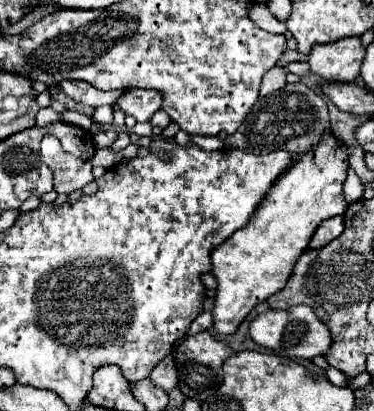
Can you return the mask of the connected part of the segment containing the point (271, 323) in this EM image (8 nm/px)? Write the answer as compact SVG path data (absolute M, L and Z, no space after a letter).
M298 305L298 307L286 309L286 311L272 311L270 309L266 313L260 313L250 323L250 335L258 345L262 345L270 351L276 351L282 357L290 357L290 359L314 359L318 355L328 353L328 349L332 345L330 331L314 315L314 311L308 305Z

